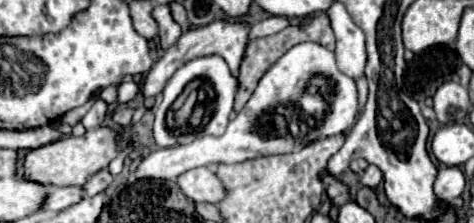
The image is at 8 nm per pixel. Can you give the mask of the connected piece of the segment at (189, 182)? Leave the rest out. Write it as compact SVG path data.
M197 167L187 173L183 173L177 179L183 193L193 199L195 203L221 203L227 197L227 191L223 191L223 183L219 183L219 177L209 167Z

